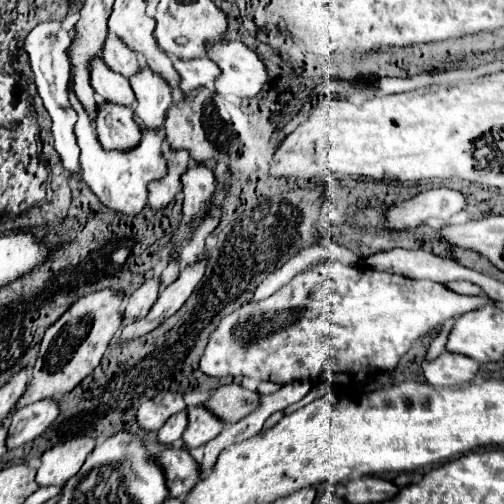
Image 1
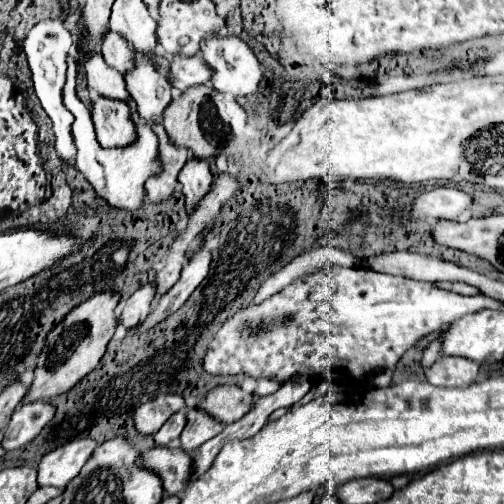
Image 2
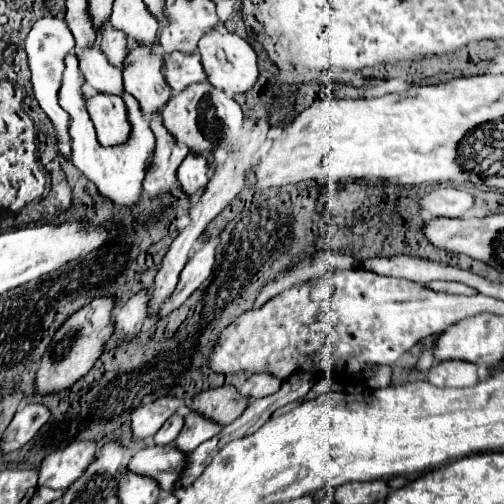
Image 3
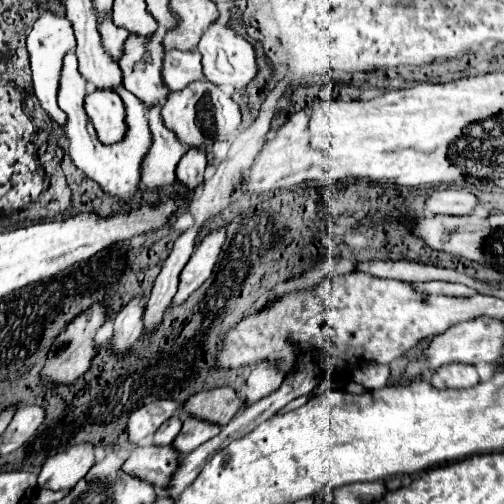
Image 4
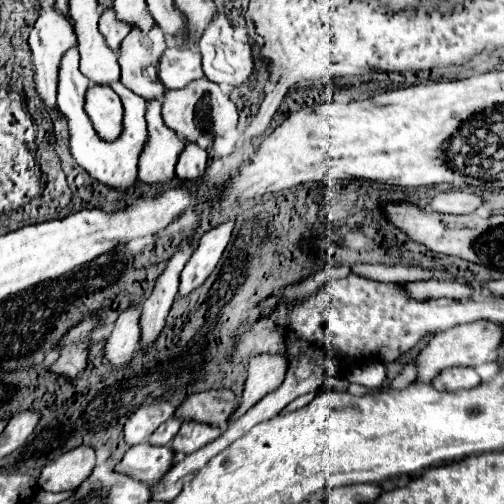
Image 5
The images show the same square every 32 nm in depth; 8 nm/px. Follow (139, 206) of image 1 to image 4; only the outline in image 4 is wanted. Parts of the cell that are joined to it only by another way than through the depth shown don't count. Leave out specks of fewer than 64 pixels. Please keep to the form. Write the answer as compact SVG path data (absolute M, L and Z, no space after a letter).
M68 52L64 56L64 68L62 68L62 78L60 78L60 90L58 90L58 106L68 114L68 124L66 124L66 136L70 140L70 148L68 154L72 158L72 162L90 178L94 180L102 192L114 196L118 202L128 204L130 200L136 198L136 194L140 192L140 168L142 168L142 160L148 154L148 148L152 146L152 132L148 128L148 120L146 120L146 110L144 104L132 96L126 88L120 86L118 94L122 98L122 102L126 106L130 106L130 112L126 116L128 122L128 132L124 136L122 142L112 144L112 146L104 146L100 144L92 122L88 120L88 114L84 112L84 99L86 96L87 81L84 76L80 76L78 72L78 60L74 52Z

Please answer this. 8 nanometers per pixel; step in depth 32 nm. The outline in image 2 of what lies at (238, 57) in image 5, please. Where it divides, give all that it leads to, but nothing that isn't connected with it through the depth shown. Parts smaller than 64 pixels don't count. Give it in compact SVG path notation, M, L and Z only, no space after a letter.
M210 36L202 42L202 56L204 60L216 70L212 76L212 86L222 92L222 94L232 94L232 96L250 96L258 90L258 84L262 82L264 74L260 70L260 62L252 48L244 44L240 38L232 36Z

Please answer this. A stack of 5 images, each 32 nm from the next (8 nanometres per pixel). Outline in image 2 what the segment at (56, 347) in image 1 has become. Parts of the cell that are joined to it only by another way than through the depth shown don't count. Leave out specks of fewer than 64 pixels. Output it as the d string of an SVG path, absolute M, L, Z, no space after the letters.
M98 292L96 296L84 300L84 304L72 308L72 312L68 312L68 316L64 316L64 320L56 324L52 332L48 332L48 340L44 342L44 352L40 352L34 370L34 382L24 396L24 402L56 398L72 390L86 374L90 374L96 368L96 364L106 352L110 338L116 332L118 302L120 296L116 296L114 292Z

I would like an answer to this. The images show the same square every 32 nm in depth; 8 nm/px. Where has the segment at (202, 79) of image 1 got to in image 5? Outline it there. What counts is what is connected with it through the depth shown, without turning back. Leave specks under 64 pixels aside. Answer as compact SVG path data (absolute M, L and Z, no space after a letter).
M178 46L166 48L158 66L158 74L168 90L178 90L190 84L192 80L204 78L200 52L194 48L178 48Z

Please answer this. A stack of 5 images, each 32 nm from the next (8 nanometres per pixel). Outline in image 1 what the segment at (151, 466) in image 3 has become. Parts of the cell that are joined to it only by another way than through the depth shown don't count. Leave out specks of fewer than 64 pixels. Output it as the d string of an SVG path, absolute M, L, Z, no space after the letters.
M166 448L156 454L156 460L162 464L166 472L166 484L172 498L184 498L192 492L194 484L202 480L200 464L190 456L186 448Z

